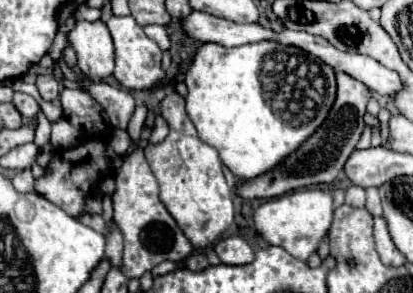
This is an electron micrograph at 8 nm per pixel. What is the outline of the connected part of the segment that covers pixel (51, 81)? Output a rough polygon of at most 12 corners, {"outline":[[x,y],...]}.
{"outline":[[39,75],[35,85],[45,101],[59,97],[59,81]]}

